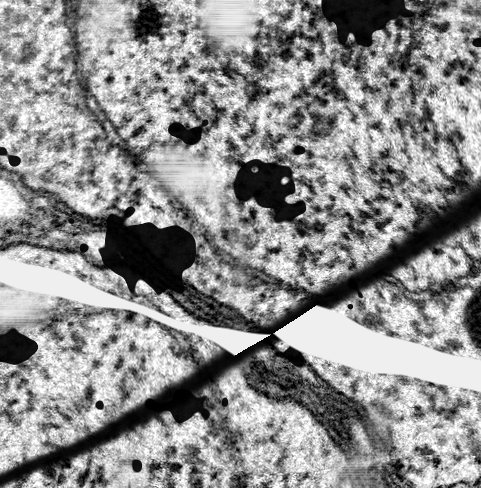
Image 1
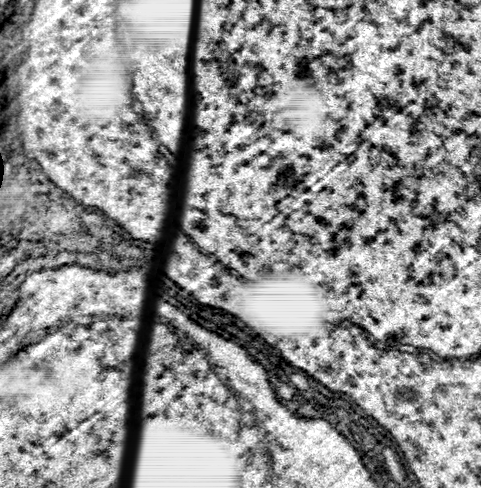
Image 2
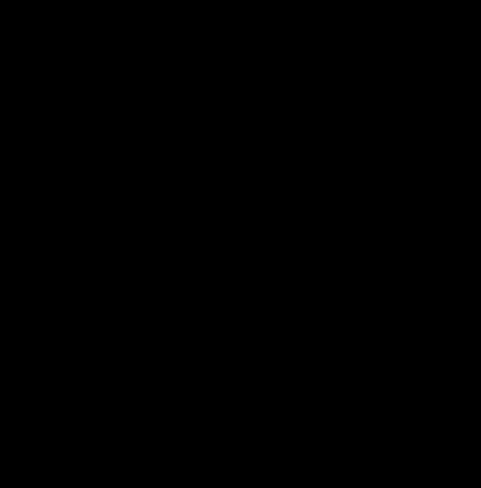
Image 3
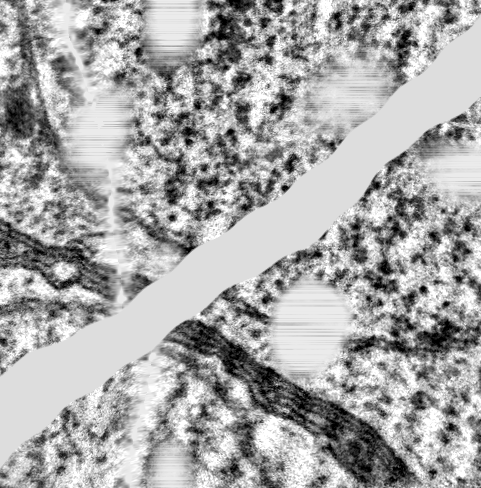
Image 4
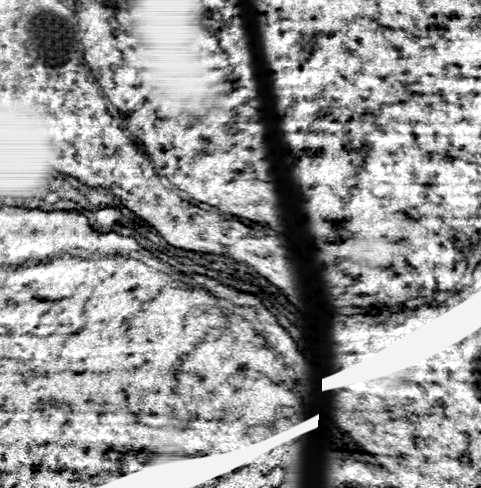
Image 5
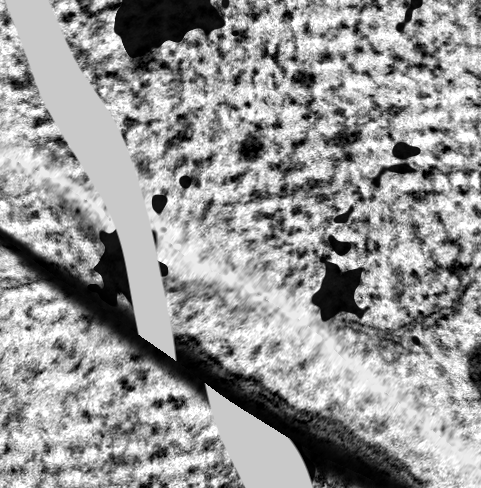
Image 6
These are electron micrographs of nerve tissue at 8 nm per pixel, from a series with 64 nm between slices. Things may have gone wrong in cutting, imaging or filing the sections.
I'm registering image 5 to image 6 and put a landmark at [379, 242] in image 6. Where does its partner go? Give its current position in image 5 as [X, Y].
[365, 223]

